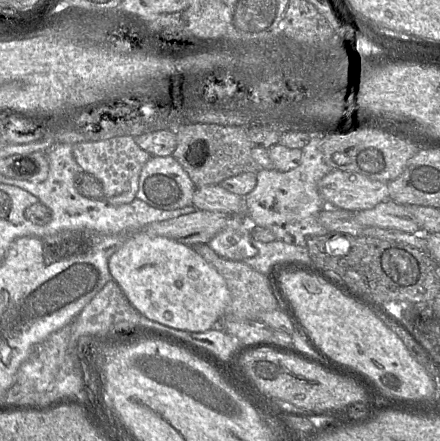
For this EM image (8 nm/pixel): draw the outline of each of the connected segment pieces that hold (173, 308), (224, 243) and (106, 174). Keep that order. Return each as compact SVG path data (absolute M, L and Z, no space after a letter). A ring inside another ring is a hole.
M138 230L111 255L108 269L130 304L143 316L177 330L204 332L218 326L231 294L225 279L191 246Z
M244 215L228 217L226 226L208 242L208 245L219 256L234 261L242 261L258 253L252 244L251 224Z
M124 135L74 144L73 157L83 171L91 173L101 182L105 201L119 206L136 198L141 170L152 156L136 144L134 137Z

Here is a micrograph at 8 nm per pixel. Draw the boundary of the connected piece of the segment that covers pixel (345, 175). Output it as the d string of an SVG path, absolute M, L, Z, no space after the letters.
M332 170L319 180L318 191L328 207L359 212L387 200L388 183L357 172Z

